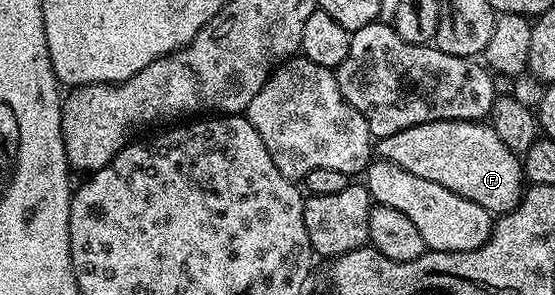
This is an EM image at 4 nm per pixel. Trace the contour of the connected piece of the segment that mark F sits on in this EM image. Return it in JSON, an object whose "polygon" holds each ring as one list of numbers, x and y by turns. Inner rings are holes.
{"polygon":[[435,120,434,122,428,122,427,124,415,124,415,128,403,128,403,132,395,132,392,136,383,136,382,138,376,139,375,154,380,161,395,164,399,168,403,168,403,172,411,172,411,176,423,176,423,180,431,180,435,184,447,188,447,192,455,192,459,196,463,196,467,200,479,204,493,216,500,216,514,210,514,208,520,204,521,198,525,195,527,189,527,179,522,159,514,152,514,150,507,148,507,144,503,144,503,140,499,140,499,132,495,132,492,125,486,124,484,121]]}

